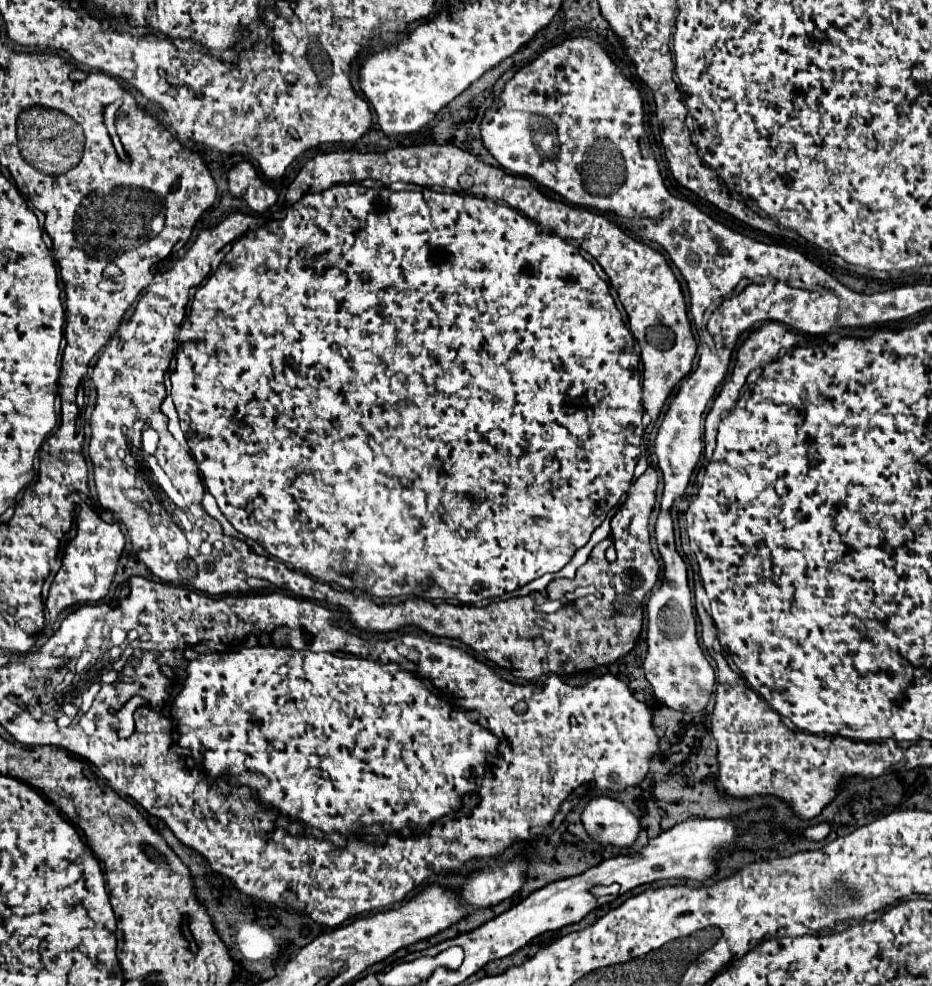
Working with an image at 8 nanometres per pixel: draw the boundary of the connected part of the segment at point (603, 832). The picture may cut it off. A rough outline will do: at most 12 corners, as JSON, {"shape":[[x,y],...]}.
{"shape":[[604,794],[584,806],[592,838],[620,848],[640,832],[638,818]]}

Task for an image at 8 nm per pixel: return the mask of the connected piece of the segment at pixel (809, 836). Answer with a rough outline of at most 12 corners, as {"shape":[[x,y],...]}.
{"shape":[[816,824],[804,830],[806,840],[820,842],[828,836],[830,824]]}

